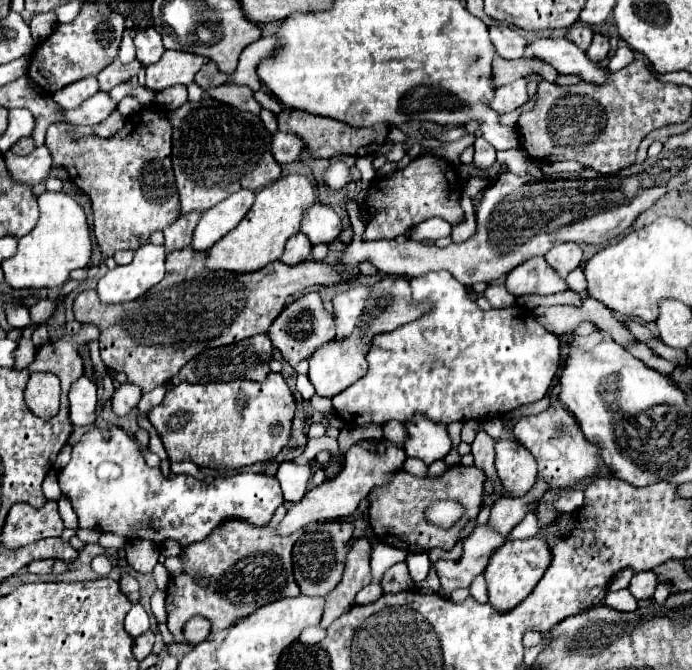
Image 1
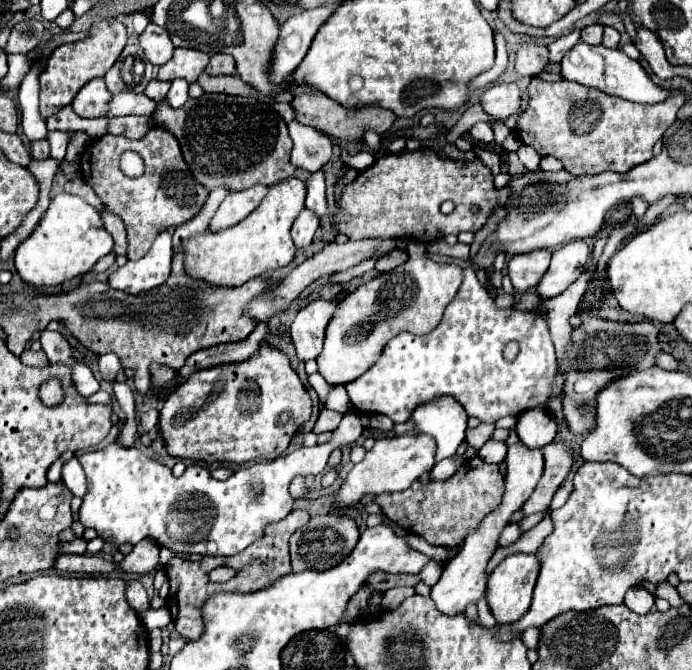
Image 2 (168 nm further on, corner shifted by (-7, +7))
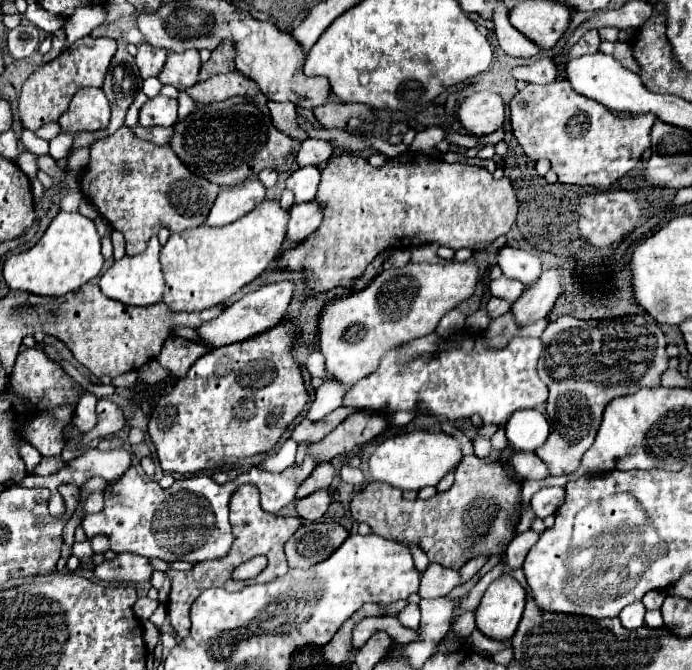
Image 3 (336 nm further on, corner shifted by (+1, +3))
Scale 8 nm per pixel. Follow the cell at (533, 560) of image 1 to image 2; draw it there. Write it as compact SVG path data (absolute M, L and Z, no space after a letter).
M512 553L508 555L488 577L488 587L486 587L486 601L490 607L490 613L494 615L498 625L510 625L518 621L528 609L532 601L532 591L534 583L538 577L540 561L536 555L526 555L526 553Z

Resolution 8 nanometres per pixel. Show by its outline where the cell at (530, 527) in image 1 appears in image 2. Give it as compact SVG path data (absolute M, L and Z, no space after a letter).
M512 523L512 525L508 525L508 527L500 533L500 537L498 537L498 547L510 547L518 537L520 537L520 525L518 525L518 523Z

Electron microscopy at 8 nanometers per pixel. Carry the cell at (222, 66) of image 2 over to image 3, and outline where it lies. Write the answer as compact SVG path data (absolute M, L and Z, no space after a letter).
M232 41L220 43L212 51L212 57L206 63L202 63L200 81L206 81L212 75L228 73L228 71L234 71L234 45L232 45Z

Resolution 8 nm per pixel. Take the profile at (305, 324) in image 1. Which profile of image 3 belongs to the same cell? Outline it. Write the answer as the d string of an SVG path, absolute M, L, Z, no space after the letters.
M312 345L310 347L310 353L308 353L308 357L306 357L306 369L308 369L308 373L312 375L312 377L320 377L320 379L332 379L332 377L328 377L326 373L324 373L324 357L322 357L322 353L318 351L318 347L316 345Z

